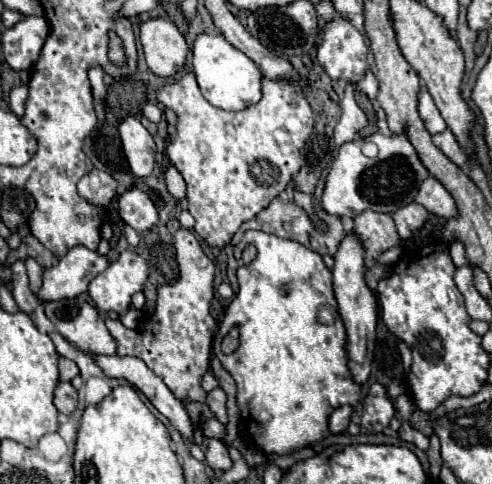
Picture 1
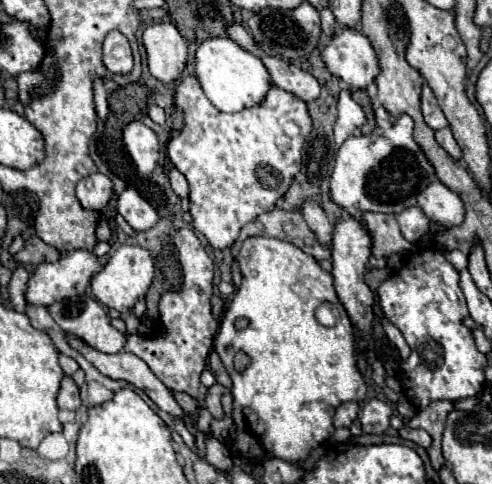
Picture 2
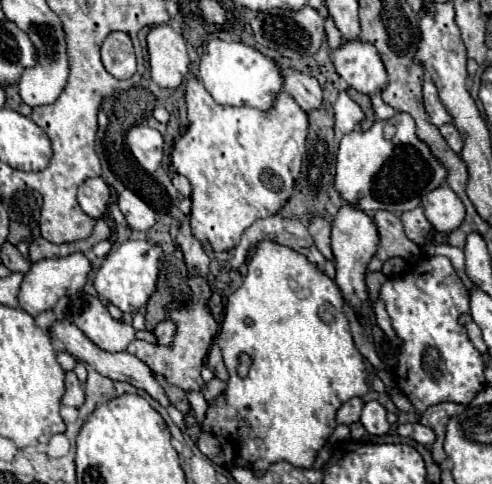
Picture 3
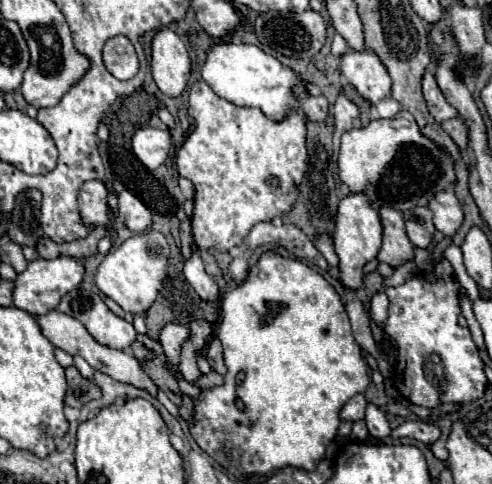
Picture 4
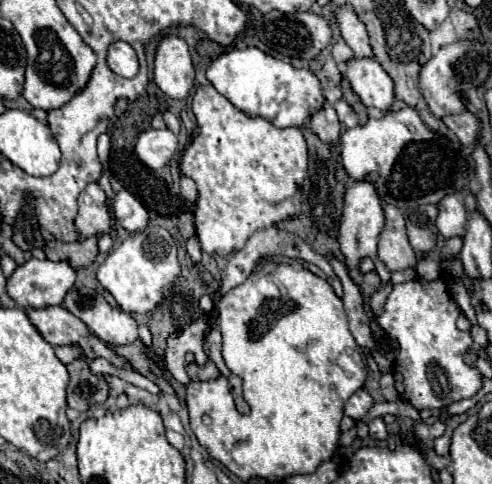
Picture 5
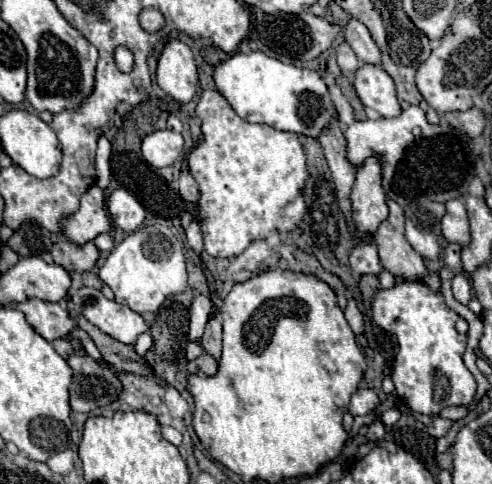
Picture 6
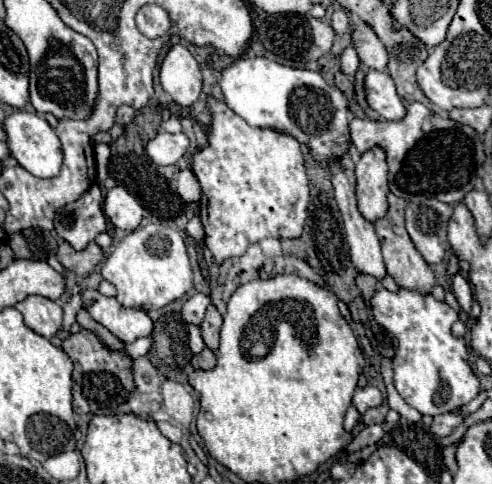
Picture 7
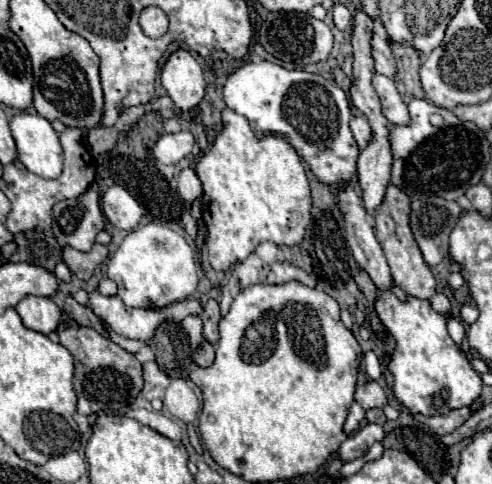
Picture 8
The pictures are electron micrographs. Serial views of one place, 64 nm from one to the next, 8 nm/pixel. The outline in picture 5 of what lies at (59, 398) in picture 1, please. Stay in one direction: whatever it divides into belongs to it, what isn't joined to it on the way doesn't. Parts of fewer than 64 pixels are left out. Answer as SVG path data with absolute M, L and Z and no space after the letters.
M74 360L68 364L70 384L68 384L68 406L86 412L94 404L102 404L108 398L108 382L102 374L94 374L84 360Z

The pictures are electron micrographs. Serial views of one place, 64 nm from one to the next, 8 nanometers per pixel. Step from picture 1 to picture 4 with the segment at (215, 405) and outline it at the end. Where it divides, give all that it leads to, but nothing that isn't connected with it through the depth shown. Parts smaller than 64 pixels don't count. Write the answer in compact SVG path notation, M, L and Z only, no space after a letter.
M210 370L208 374L200 374L200 378L196 380L196 386L202 388L202 390L206 390L206 388L212 388L212 386L220 386L222 382L224 382L224 378L218 372Z

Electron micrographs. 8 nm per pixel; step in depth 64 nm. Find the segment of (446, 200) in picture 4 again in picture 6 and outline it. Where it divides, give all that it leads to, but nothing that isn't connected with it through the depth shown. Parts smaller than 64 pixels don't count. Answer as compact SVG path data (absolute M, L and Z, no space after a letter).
M460 200L446 202L446 216L442 218L442 234L448 242L456 242L462 248L468 246L470 224L468 224L466 208Z

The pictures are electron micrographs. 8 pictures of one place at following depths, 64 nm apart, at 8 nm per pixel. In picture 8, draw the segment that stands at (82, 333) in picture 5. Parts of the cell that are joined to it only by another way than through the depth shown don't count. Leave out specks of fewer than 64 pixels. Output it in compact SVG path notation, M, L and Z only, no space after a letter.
M26 296L18 302L16 312L20 314L26 328L42 334L54 332L62 316L62 310L50 298L44 296Z

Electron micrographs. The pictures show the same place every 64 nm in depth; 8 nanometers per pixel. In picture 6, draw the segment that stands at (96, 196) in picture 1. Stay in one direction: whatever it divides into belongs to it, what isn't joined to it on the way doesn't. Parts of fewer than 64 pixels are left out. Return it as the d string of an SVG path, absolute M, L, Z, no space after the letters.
M96 184L90 186L88 192L82 196L78 210L64 216L60 226L64 236L76 246L84 246L86 242L92 242L98 234L108 232L110 220L106 214L104 192Z

